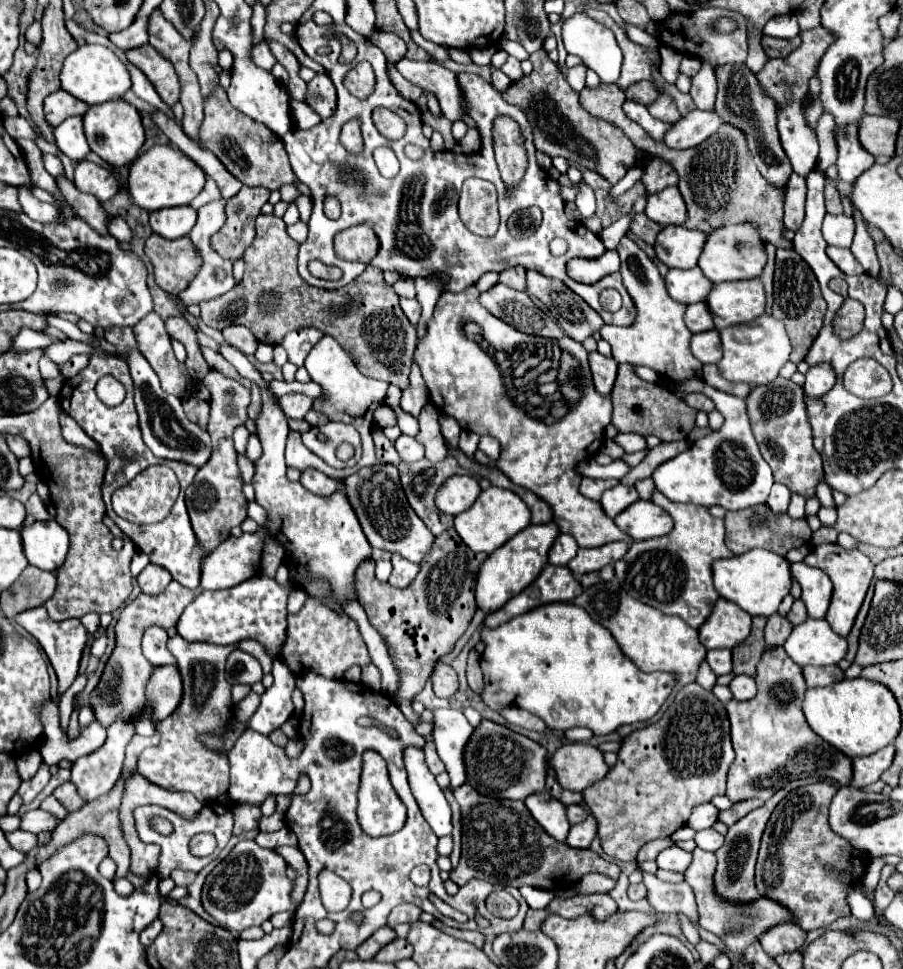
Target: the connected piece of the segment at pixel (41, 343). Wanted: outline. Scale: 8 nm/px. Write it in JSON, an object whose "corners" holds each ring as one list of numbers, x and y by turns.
{"corners":[[22,329,16,339,14,339,14,349,18,353,22,351,32,351,32,349,40,349,40,347,48,347,52,345,56,339,52,339,50,335,46,333,38,333,34,329]]}

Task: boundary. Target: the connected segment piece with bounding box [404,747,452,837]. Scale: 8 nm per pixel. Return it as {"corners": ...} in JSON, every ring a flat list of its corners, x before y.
{"corners":[[420,747,404,749,404,765,408,771,410,787,414,787,414,797,424,811,424,819,438,837,450,835,452,811,442,789,436,785,434,775,426,767,424,751]]}

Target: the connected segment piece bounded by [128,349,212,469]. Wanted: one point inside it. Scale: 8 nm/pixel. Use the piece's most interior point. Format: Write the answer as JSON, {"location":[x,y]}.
{"location":[166,430]}

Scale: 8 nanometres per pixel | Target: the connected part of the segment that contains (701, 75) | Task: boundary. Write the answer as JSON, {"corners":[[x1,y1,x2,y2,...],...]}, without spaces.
{"corners":[[702,65,702,69,696,73,696,77,692,79,692,89,690,95,696,103,698,109,712,109,714,101,716,101,716,77,714,77,714,69,710,69,708,65]]}

